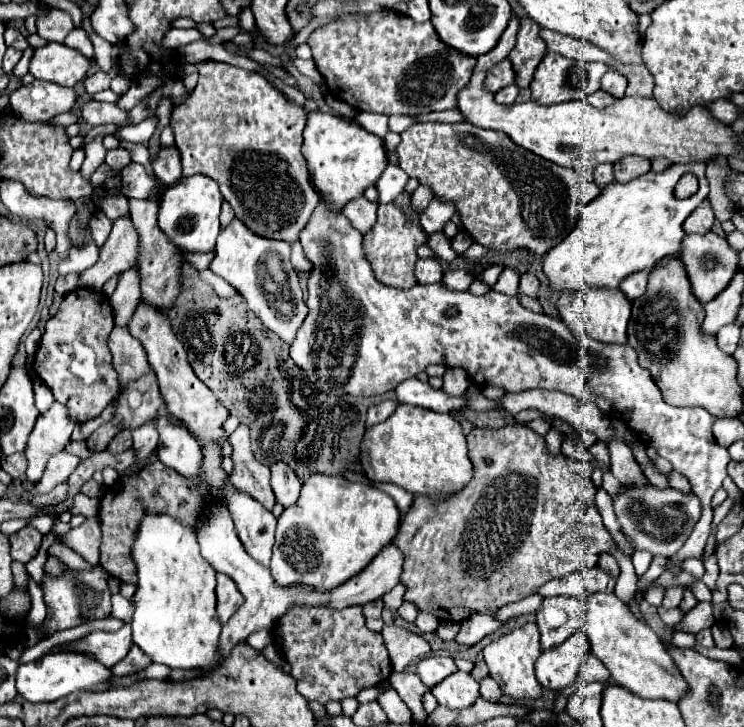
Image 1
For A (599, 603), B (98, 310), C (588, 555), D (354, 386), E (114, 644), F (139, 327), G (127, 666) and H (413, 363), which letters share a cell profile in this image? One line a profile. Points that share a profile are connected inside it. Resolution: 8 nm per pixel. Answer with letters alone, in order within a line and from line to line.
A
B
C
D H
E
F
G

